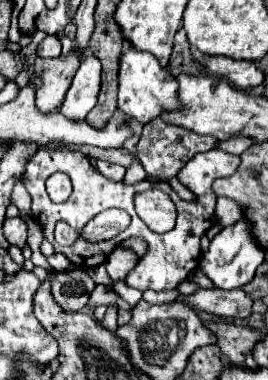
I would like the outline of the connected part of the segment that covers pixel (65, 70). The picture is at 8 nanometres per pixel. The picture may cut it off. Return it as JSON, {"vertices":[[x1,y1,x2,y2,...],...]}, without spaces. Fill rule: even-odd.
{"vertices":[[72,48,66,56,60,54,54,60,36,58,34,74,42,78,42,86,36,90,36,106,44,112,54,112,64,100,64,92,70,88,76,68,82,64,82,52]]}

